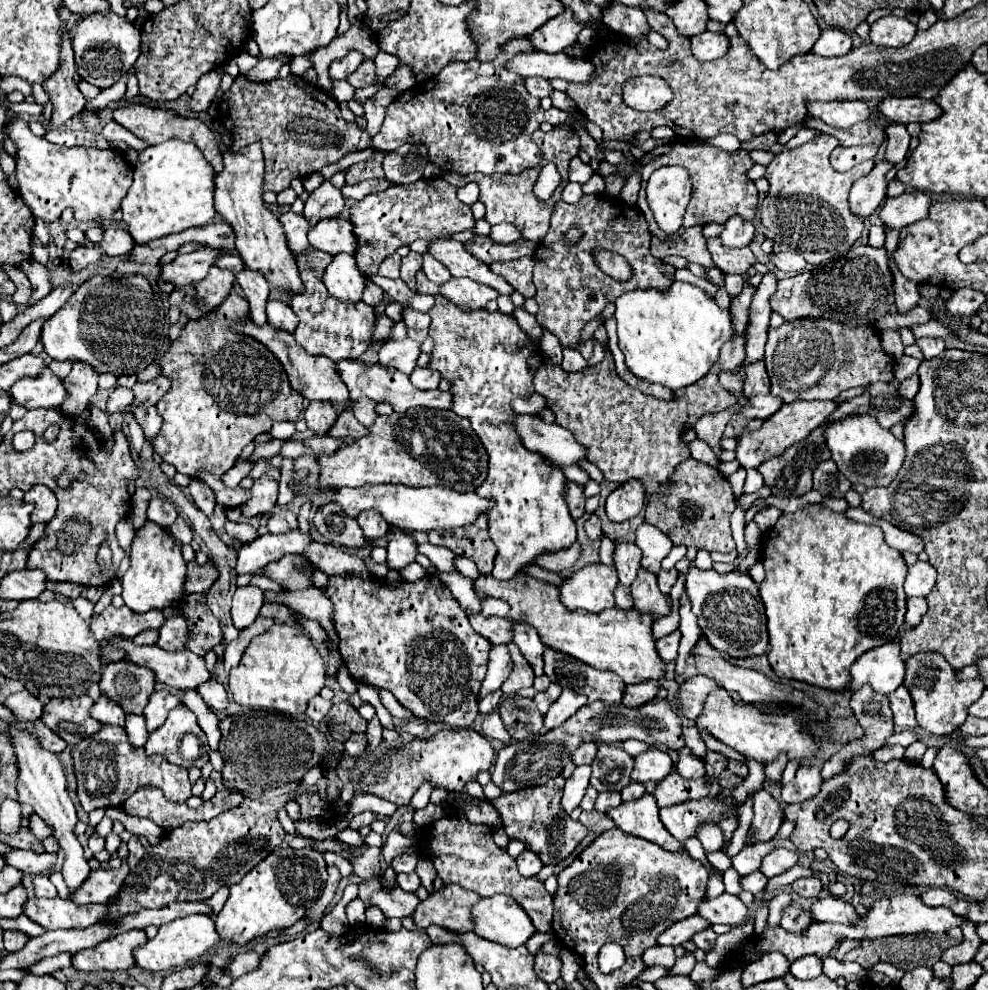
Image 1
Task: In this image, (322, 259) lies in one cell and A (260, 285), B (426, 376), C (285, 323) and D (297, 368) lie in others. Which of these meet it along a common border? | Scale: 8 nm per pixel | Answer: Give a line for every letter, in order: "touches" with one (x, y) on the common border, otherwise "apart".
A: apart
B: apart
C: touches (296, 315)
D: touches (308, 352)

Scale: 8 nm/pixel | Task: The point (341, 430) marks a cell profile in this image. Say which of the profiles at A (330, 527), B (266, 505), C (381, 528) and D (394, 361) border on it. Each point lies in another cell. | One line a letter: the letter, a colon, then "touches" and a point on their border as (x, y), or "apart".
A: apart
B: apart
C: apart
D: apart

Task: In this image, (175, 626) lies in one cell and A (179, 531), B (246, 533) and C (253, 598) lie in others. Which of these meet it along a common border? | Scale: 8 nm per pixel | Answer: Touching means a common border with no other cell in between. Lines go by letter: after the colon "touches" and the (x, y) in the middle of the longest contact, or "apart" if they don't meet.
A: apart
B: apart
C: apart

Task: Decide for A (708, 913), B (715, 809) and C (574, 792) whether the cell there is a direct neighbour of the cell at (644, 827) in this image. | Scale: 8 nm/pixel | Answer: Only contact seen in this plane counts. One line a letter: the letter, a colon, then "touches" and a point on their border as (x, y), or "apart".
A: apart
B: touches (665, 827)
C: apart

